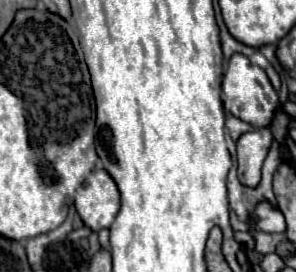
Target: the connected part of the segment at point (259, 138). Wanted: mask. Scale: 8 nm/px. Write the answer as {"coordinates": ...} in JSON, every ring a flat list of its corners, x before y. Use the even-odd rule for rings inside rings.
{"coordinates":[[258,128,246,132,238,138,238,178,246,186,256,186,260,182,262,162,272,146,270,128]]}

